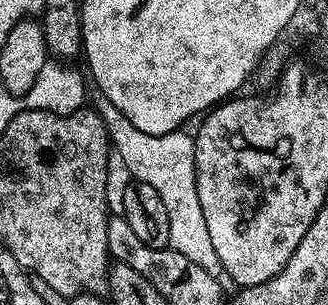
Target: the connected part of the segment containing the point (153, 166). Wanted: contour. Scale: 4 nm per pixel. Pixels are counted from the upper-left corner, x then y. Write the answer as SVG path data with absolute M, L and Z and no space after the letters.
M97 89L91 92L90 105L105 121L113 150L124 159L124 164L128 165L133 178L152 185L152 189L156 189L156 193L160 193L160 198L164 200L164 209L168 209L169 250L184 253L188 261L200 265L202 269L208 269L208 273L221 276L222 262L220 257L216 257L216 248L212 245L212 236L208 234L204 209L200 209L200 197L196 189L194 135L185 135L185 130L182 129L163 135L142 133Z

